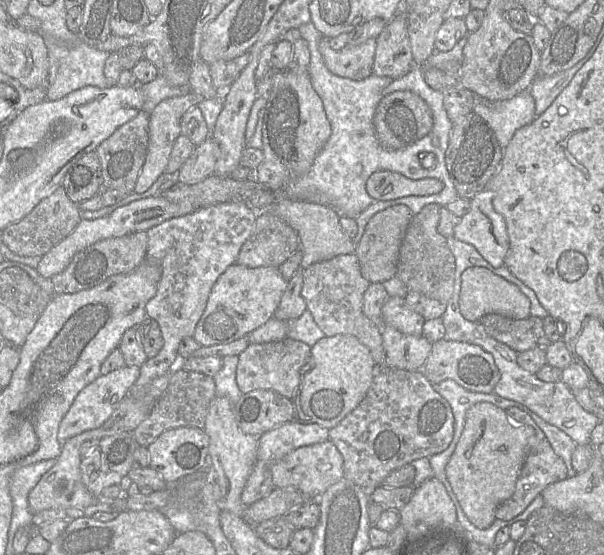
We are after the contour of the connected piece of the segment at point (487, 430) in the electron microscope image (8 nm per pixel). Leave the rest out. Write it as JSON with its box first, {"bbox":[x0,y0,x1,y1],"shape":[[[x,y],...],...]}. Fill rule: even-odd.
{"bbox":[446,402,535,529],"shape":[[[490,402],[471,406],[464,429],[446,466],[446,477],[468,520],[479,529],[489,528],[497,507],[511,497],[535,434],[528,425],[511,423],[506,410]]]}

